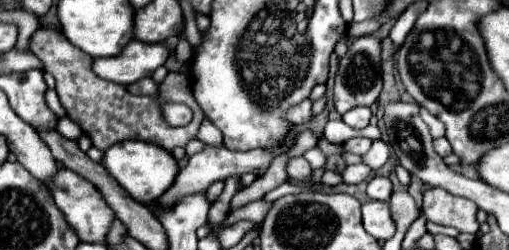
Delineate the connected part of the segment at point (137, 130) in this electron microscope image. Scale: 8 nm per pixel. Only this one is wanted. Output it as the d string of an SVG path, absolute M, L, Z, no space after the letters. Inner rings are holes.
M42 25L32 35L30 49L42 61L44 71L54 75L56 93L58 93L62 105L66 107L68 117L72 121L76 121L82 127L82 131L86 135L90 135L94 147L98 147L102 151L106 151L114 143L128 141L128 139L154 143L158 147L164 147L166 151L172 151L174 147L186 147L192 139L196 139L198 129L200 129L202 121L206 119L206 115L202 115L202 109L198 107L198 103L192 95L190 79L182 73L168 73L166 75L166 79L160 83L160 99L162 101L178 101L178 103L188 105L192 109L194 117L192 117L192 123L188 123L184 127L170 127L170 125L166 125L166 121L162 119L162 115L158 111L160 109L158 99L130 95L126 91L126 87L94 75L90 69L92 57L86 55L84 51L80 51L78 47L74 47L72 43L68 43L66 37L62 37L58 31L52 31L52 29Z

